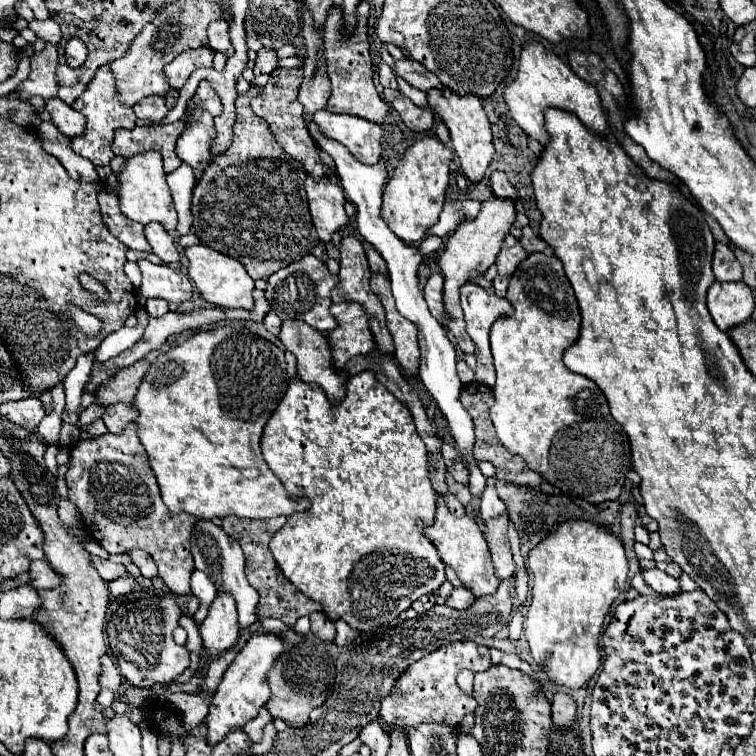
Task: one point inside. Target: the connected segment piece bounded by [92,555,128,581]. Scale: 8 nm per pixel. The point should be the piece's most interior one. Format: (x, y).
(108, 570)

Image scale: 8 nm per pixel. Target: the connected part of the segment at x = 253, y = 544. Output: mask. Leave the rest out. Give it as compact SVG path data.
M228 515L222 519L222 529L240 543L244 557L246 557L246 577L250 581L250 585L258 591L260 601L258 601L258 619L266 619L266 617L274 617L274 619L282 619L288 627L294 627L294 623L304 617L310 615L314 611L322 611L322 605L312 601L310 597L304 597L294 583L290 583L288 579L284 579L282 571L276 567L276 559L272 557L268 543L272 539L272 535L286 523L286 517L274 517L274 519L238 519L236 515Z

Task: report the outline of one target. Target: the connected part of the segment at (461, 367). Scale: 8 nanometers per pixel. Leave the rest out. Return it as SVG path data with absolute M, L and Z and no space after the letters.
M460 360L457 363L457 373L463 385L472 383L475 381L475 374L472 369L466 364L466 362Z

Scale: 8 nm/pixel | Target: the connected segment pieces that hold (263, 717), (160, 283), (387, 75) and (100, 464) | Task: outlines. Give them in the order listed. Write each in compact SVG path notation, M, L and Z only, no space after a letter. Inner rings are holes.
M262 707L262 711L260 711L250 723L246 723L242 729L248 733L248 737L250 737L252 743L258 743L258 741L262 739L262 729L264 729L264 725L270 723L270 721L274 721L274 717Z
M140 259L138 265L142 271L140 297L144 297L144 299L156 297L156 299L164 299L164 301L176 303L176 305L180 305L192 297L192 283L184 273L170 269L164 263L154 265L146 259Z
M380 63L380 67L378 67L378 79L380 79L380 85L382 85L382 87L392 87L392 89L396 89L396 73L392 71L390 65Z
M128 423L122 435L106 433L92 439L80 439L72 445L70 465L66 471L66 485L70 489L70 501L78 507L84 519L84 527L90 531L90 537L94 541L98 541L108 553L126 553L128 549L134 547L144 549L158 565L160 579L168 585L170 591L174 591L176 595L190 593L190 573L194 569L194 561L190 555L190 533L196 519L194 515L186 515L186 513L170 515L170 511L166 511L166 505L160 499L156 475L150 469L150 459L138 439L138 427L134 427L134 423Z

